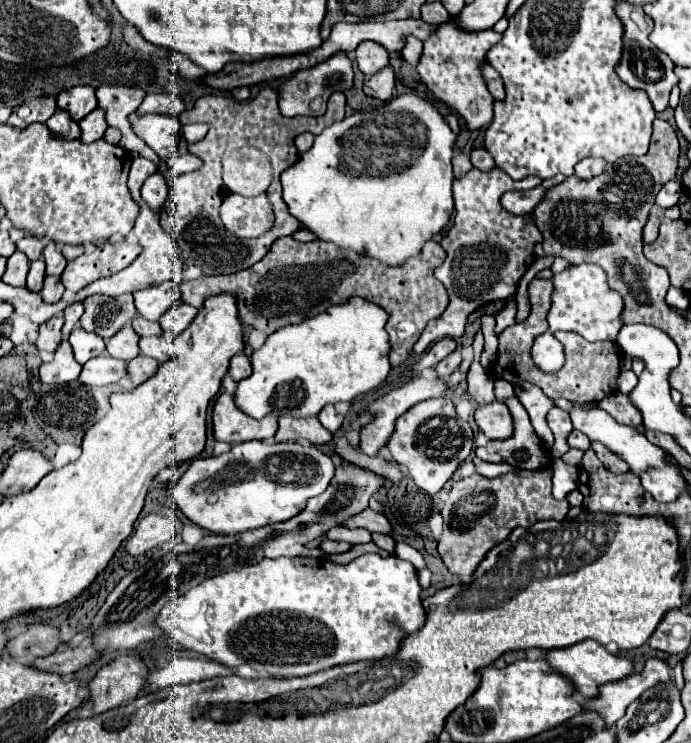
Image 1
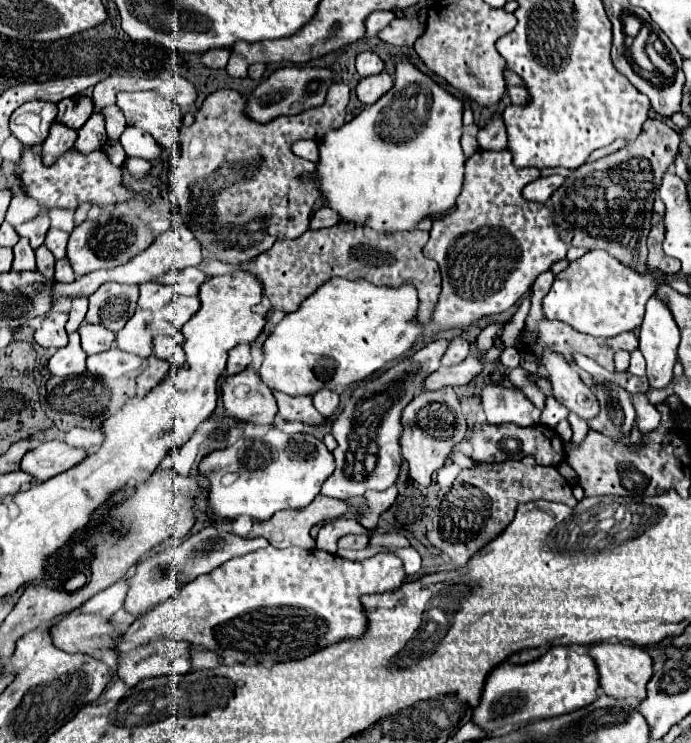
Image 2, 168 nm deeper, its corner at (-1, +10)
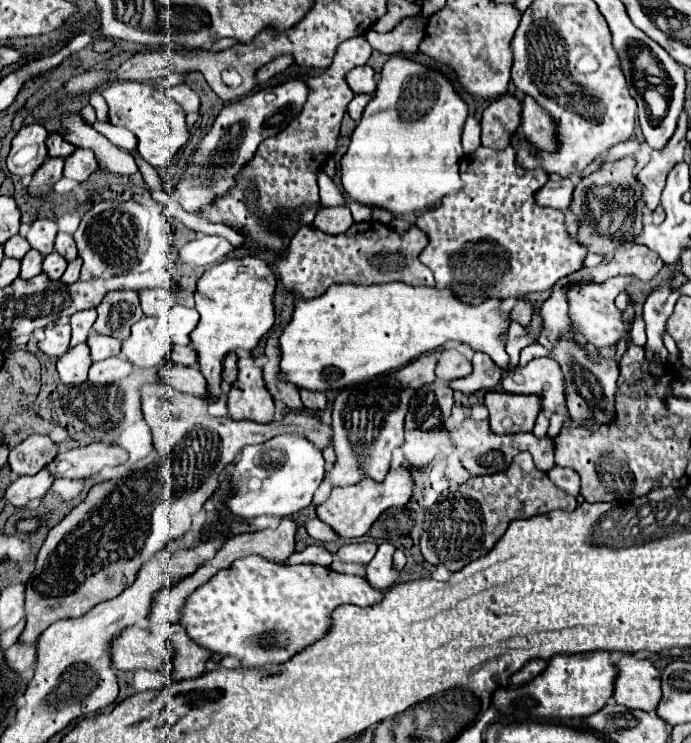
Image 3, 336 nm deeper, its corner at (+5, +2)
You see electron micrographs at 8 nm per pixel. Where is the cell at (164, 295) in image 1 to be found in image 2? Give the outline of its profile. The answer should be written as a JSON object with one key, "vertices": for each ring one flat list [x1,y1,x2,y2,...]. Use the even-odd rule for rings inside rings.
{"vertices":[[143,282,141,286,141,296,139,296,139,308,147,310,161,310,173,296,173,288,167,284,157,284,157,282]]}

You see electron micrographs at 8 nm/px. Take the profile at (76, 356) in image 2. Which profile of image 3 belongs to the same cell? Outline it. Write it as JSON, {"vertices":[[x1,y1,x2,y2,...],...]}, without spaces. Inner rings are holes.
{"vertices":[[77,344,57,360,57,374,65,384,81,384,87,380,89,364,91,360,87,344]]}

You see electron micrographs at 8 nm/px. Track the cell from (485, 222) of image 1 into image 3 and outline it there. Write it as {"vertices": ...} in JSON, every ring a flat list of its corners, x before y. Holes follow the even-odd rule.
{"vertices":[[483,146,473,154,463,156,459,172,461,180,465,182,461,192,445,196,445,200,441,200,441,206,423,212,415,222,415,226,429,236,429,244,419,254,419,262,433,270,439,290,449,288,455,296,459,296,461,302,481,304,489,298,505,300,509,296,527,296,533,292,549,290,559,278,583,266,583,258,587,252,565,232,565,214,561,210,537,206,533,200,537,188,547,182,547,172,541,172,539,168,533,172,517,168,513,148,505,148,503,152,499,152]]}

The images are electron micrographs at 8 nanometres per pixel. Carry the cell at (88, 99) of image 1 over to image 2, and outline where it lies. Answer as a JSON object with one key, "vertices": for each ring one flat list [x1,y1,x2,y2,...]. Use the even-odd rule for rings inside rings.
{"vertices":[[79,94,79,96,73,96,73,98,65,98,57,104,59,108,59,114,55,118,55,122,71,128,71,130,79,130,87,120,89,116,93,114,93,104,91,104,91,98]]}

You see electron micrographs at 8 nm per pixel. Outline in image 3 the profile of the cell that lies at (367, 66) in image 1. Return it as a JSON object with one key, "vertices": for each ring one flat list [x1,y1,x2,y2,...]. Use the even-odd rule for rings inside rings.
{"vertices":[[357,66,349,72,347,76,347,84,351,86,351,90,355,94,373,94,377,84,375,84,375,78,373,78,373,68,371,66]]}

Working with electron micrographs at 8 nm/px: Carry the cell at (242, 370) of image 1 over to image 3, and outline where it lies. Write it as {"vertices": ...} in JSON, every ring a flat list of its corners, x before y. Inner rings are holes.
{"vertices":[[235,352,227,354,227,358,223,362,223,380,227,384,233,384,237,380,237,354]]}

